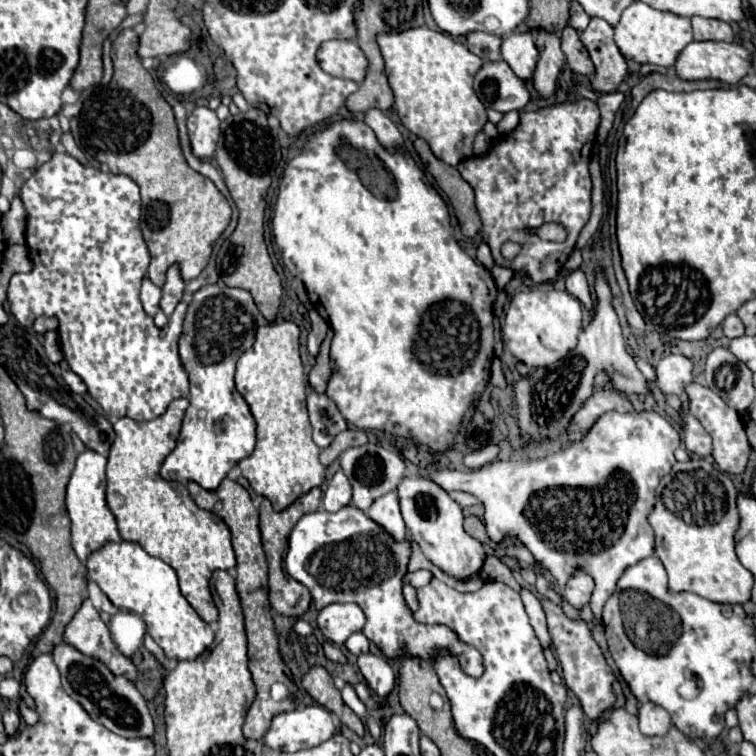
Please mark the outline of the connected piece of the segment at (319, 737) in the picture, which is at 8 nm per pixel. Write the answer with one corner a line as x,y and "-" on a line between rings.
299,704
292,712
284,712
272,718
268,732
262,738
262,744
280,750
286,746
304,746
312,748
320,742
326,742
334,734
332,714
318,706

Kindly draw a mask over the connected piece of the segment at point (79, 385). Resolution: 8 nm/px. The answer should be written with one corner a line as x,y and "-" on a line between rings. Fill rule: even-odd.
62,360
60,362
60,368
62,368
62,378
66,380
66,384
76,392
76,394
86,394
86,386
84,386
84,382
82,382
82,378
80,376
76,376
70,368
68,368
68,364

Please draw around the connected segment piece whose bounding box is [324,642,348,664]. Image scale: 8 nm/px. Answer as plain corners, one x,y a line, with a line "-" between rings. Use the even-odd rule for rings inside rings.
324,644
324,654
332,660
332,662
338,662
338,664
346,664
348,662
348,658
344,656
344,652
338,648
338,646
334,646
334,644

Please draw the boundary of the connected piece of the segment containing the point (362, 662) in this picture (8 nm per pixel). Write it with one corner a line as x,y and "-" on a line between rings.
370,650
366,654
360,654
358,666
360,666
360,672
364,674
368,686
378,696
386,696
394,688
394,670
390,668
388,660
380,652

